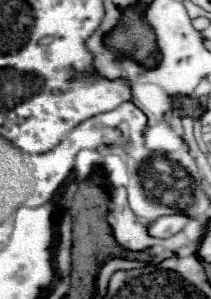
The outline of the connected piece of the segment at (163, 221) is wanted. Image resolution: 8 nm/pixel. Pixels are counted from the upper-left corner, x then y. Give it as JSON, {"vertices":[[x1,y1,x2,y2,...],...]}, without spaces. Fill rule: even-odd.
{"vertices":[[175,213,175,215,169,215,169,217,159,217,157,221,153,221,149,225,149,233,153,237,171,237,171,235,179,233,189,221,191,221,191,217,185,215,185,213]]}

